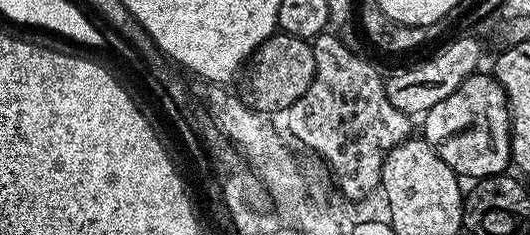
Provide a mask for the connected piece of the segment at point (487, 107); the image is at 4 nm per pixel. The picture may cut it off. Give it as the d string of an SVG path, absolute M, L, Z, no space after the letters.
M476 73L461 81L445 101L437 101L421 119L422 138L456 175L468 175L471 181L504 174L511 163L511 109L507 105L507 92L498 79L487 75Z

